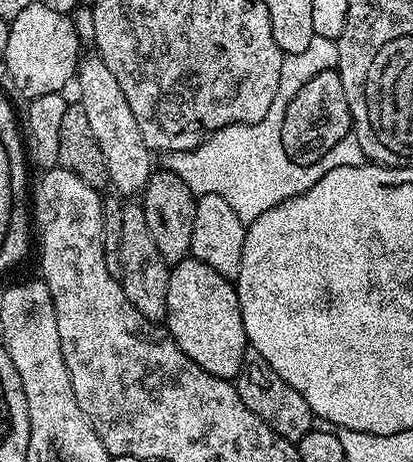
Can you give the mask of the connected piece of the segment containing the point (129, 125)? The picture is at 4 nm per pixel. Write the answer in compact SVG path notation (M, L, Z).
M85 55L78 60L75 85L81 88L81 110L87 115L87 123L91 123L91 131L107 159L108 184L113 184L122 198L136 198L133 196L144 190L149 176L155 171L155 153L147 147L143 131L139 131L139 123L135 123L135 115L131 112L131 103L127 103L127 95L123 95L123 87L119 87L115 75L111 75L107 63L96 55Z

